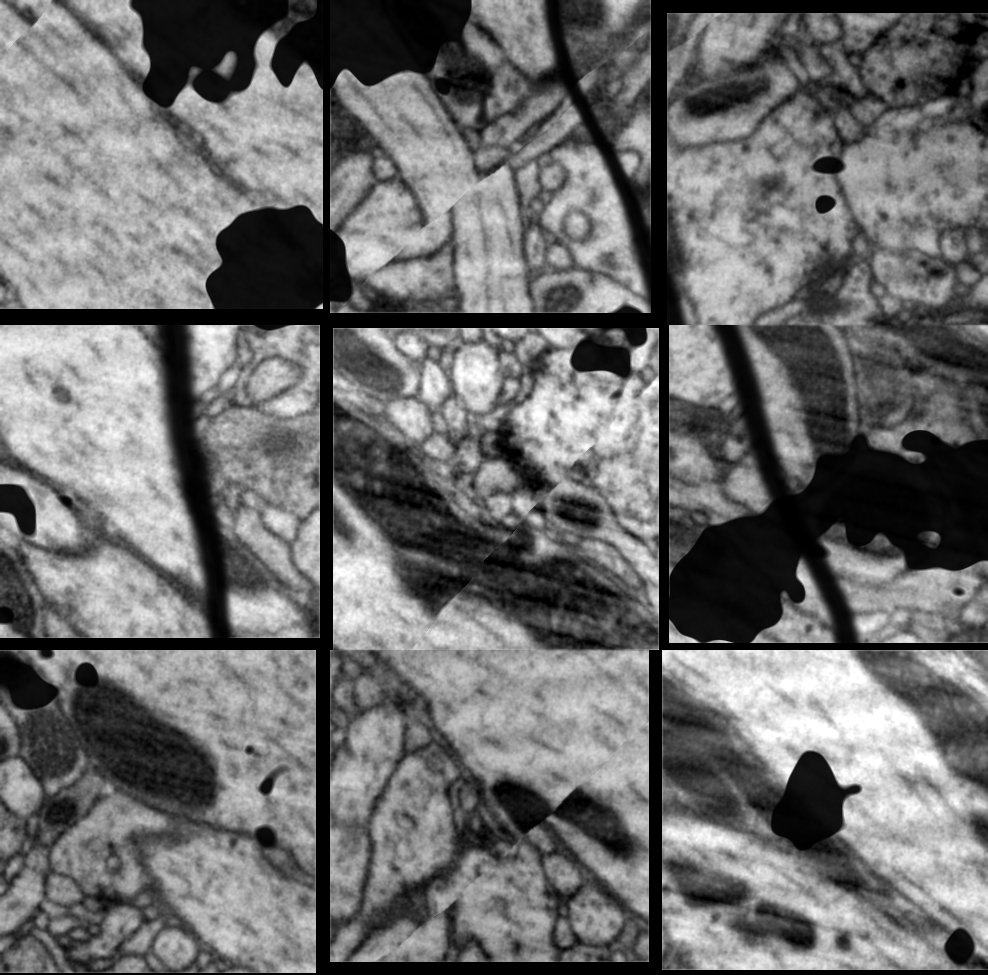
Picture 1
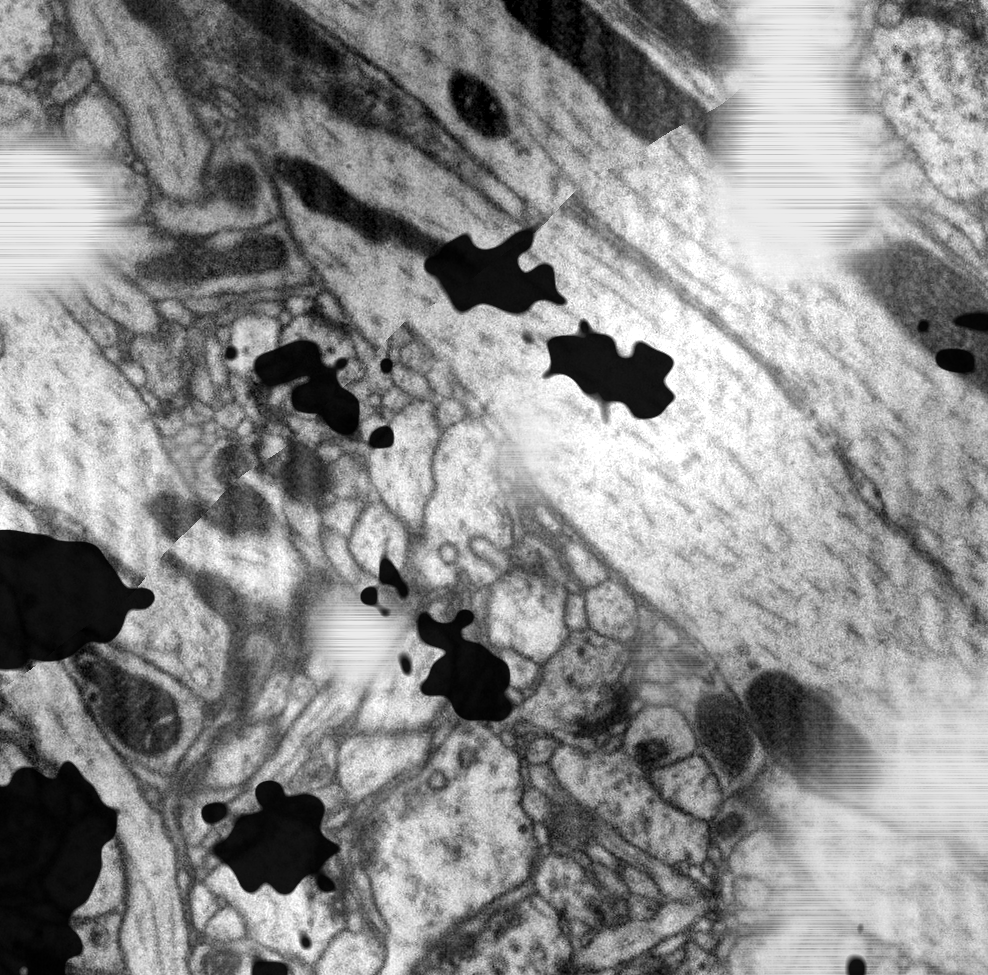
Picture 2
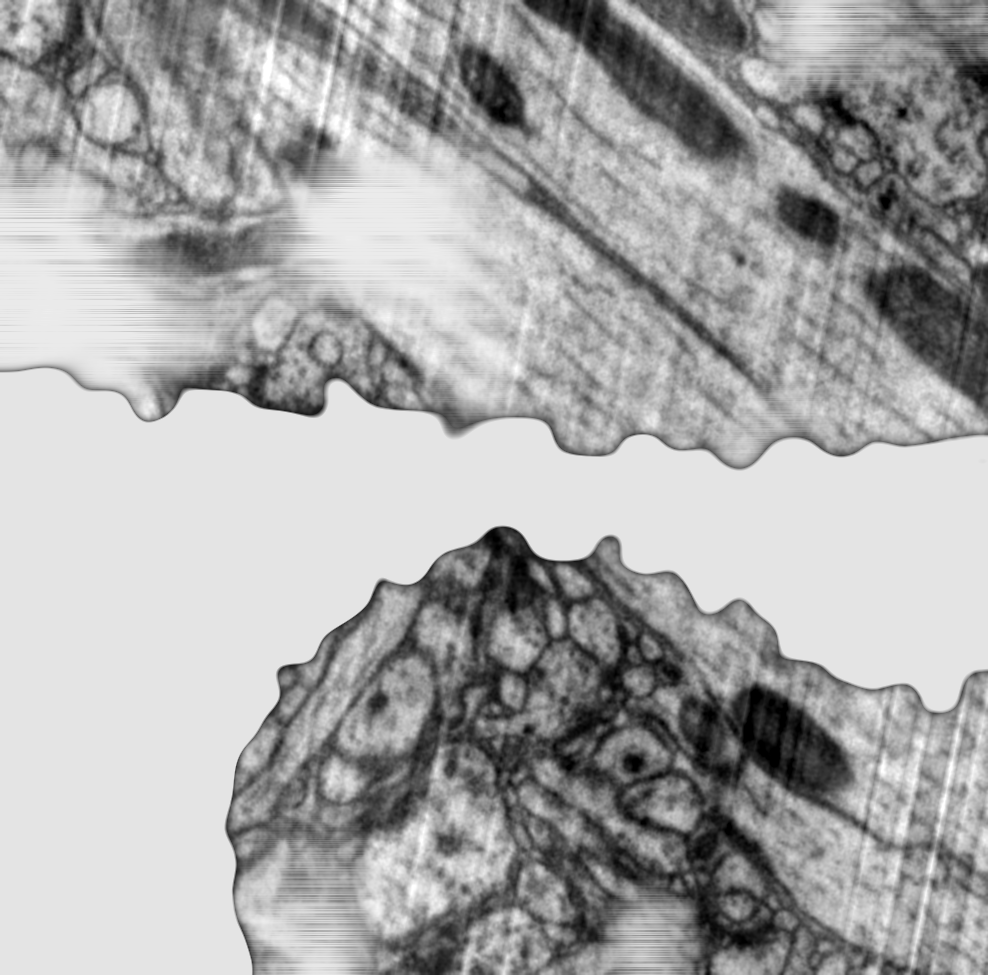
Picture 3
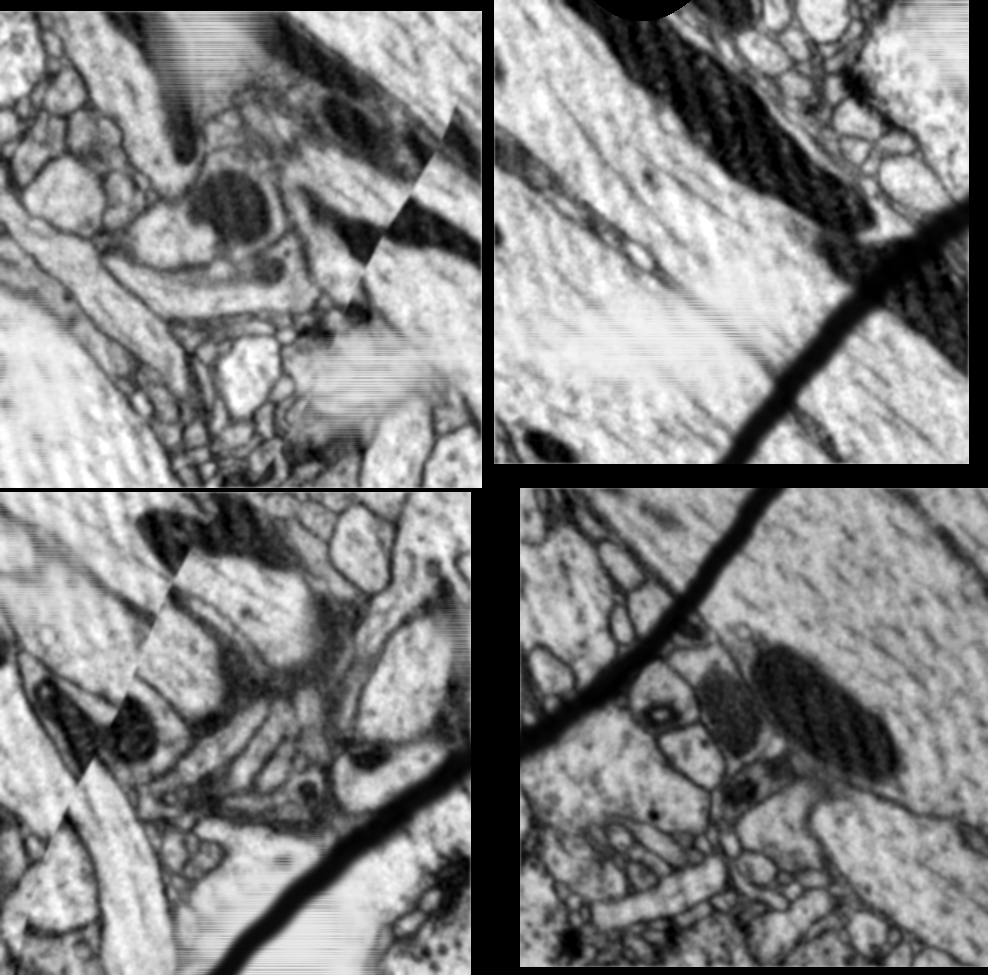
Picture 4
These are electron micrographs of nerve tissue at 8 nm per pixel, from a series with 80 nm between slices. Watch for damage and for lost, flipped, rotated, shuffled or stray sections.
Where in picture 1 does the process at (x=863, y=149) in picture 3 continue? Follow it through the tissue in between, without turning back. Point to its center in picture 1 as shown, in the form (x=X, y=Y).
(x=496, y=475)

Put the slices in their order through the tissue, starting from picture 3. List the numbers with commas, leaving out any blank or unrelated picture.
3, 2, 4, 1

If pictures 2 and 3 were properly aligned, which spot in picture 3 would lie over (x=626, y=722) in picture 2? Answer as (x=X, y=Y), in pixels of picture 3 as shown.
(x=612, y=734)

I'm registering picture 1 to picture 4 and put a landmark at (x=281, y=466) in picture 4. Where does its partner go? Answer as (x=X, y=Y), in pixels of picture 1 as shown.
(x=221, y=471)

